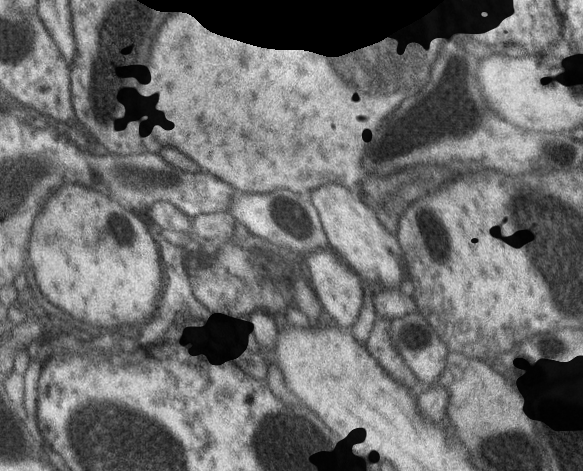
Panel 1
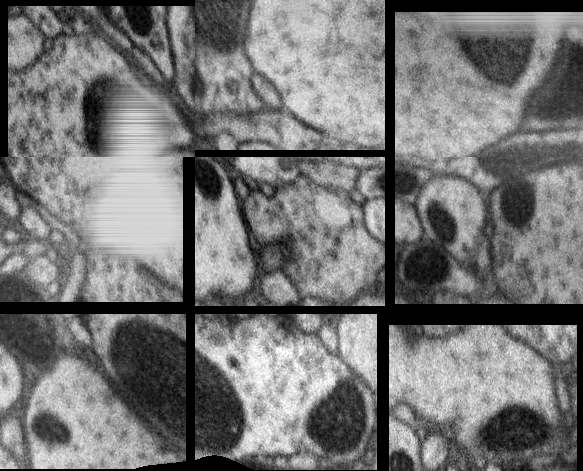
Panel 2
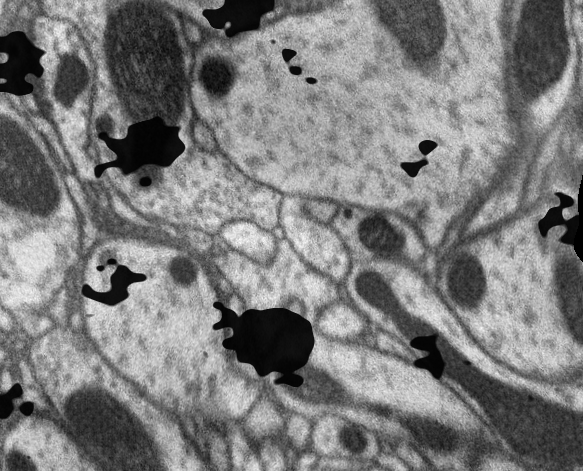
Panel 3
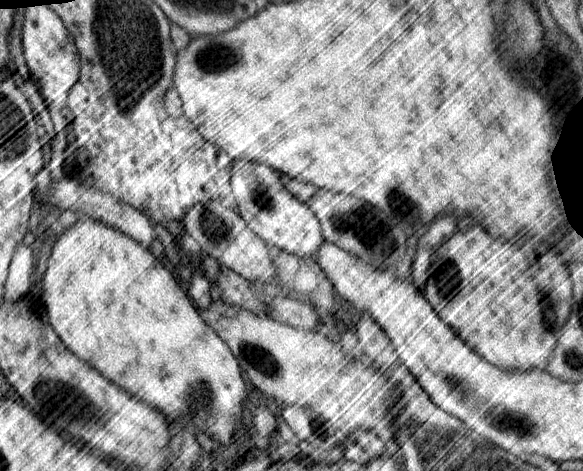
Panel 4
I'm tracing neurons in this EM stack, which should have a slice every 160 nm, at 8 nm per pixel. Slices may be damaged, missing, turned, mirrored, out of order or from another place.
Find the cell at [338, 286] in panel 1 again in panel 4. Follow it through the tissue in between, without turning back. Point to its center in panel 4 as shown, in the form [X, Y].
[267, 208]

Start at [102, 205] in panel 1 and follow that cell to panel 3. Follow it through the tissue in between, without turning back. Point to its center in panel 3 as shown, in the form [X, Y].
[148, 301]

